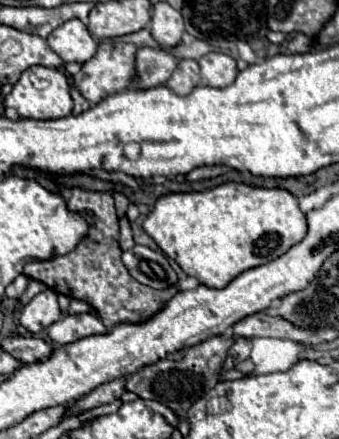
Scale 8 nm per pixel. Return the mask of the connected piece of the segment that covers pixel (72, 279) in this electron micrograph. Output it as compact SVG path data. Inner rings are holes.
M71 190L67 196L67 208L77 214L91 214L93 224L89 226L83 240L75 246L75 250L55 256L51 260L33 260L27 262L23 274L43 282L57 294L65 294L77 300L91 304L101 322L107 328L113 328L119 322L145 322L155 312L163 308L163 304L177 292L177 288L155 290L149 286L139 284L121 262L121 248L119 248L119 220L113 206L113 196L107 192L89 192L89 190Z

